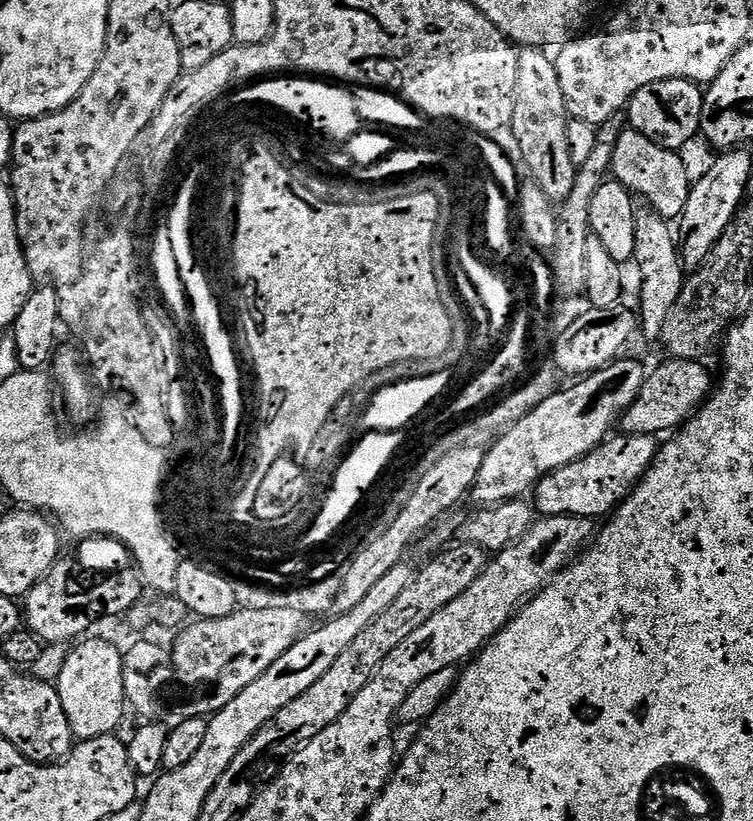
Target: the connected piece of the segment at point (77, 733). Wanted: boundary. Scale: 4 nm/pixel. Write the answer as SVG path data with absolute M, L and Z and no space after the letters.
M89 638L79 641L69 651L62 672L55 681L73 737L78 740L115 733L128 706L121 649L102 638Z

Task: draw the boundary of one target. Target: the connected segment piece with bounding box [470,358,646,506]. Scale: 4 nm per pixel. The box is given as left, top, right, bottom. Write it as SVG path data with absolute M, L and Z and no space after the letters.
M617 358L611 364L598 369L591 375L585 375L573 388L558 390L546 402L539 404L530 414L526 414L521 420L516 421L503 433L504 436L491 449L484 453L484 461L478 470L476 481L471 486L471 499L477 500L477 505L491 506L502 504L505 500L515 500L531 493L543 481L549 472L558 470L567 464L573 464L575 460L581 460L587 452L592 452L606 437L617 427L618 421L624 412L638 396L646 375L643 368L636 360L624 360Z

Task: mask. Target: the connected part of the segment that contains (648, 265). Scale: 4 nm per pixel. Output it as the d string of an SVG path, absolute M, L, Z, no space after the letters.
M642 206L636 210L635 259L639 262L641 288L638 316L641 333L650 340L658 339L663 330L665 333L684 283L676 238L667 224L667 219L650 207Z

